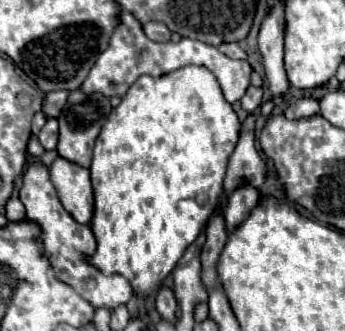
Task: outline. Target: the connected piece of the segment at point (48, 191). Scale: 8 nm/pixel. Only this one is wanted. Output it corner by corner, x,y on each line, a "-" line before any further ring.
29,162
27,172
25,172
25,186
21,188
19,196
21,202
27,208
27,218
37,222
43,230
43,244
45,244
45,256
49,258
55,274
59,280
69,284
71,288
77,290
79,296
83,296
87,302
91,302
95,308
115,308
119,304
127,304
129,298
133,296
133,288
127,278
119,274
103,274
97,270
93,264
87,262
87,258
95,252
97,242
89,226
83,226
71,218
71,214
61,206
55,188
49,180
49,168
41,162

